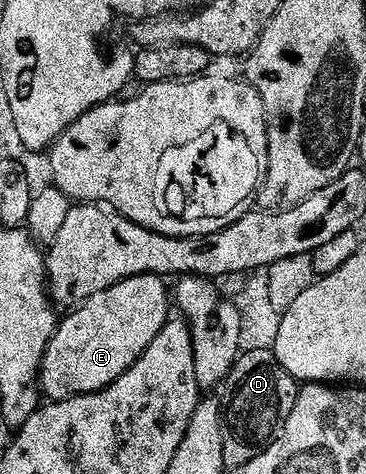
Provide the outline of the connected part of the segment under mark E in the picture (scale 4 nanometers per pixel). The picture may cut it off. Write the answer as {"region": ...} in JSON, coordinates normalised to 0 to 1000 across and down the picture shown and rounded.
{"region":[[[418,576],[377,580],[344,589],[333,597],[311,597],[290,614],[268,614],[268,622],[246,622],[246,631],[219,637],[194,654],[186,671],[167,675],[153,688],[153,703],[137,715],[137,724],[120,743],[120,755],[109,768],[109,793],[104,819],[134,848],[178,846],[183,838],[221,838],[238,829],[265,829],[311,800],[322,800],[355,774],[366,774],[372,759],[432,715],[443,690],[459,684],[464,662],[464,610],[454,603],[451,586],[423,584]]]}

